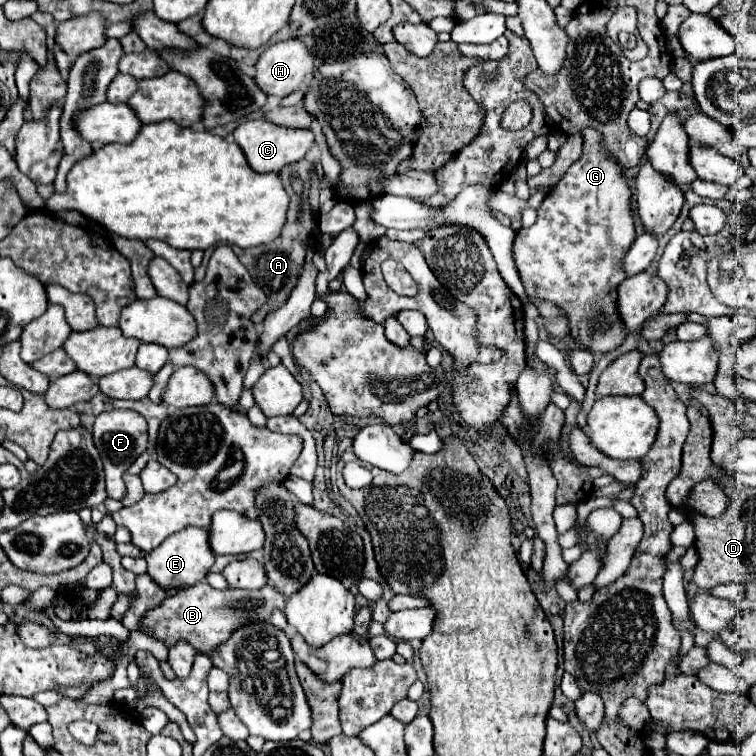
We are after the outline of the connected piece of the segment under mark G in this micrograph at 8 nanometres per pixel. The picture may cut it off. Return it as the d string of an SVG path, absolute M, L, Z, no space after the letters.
M585 128L581 134L585 140L583 156L565 172L559 184L549 190L547 198L539 206L537 222L531 228L517 230L513 256L527 294L549 300L563 308L569 316L571 338L587 346L591 352L605 354L625 340L625 330L617 314L615 298L619 282L625 280L621 260L635 240L635 226L631 216L631 190L615 160L603 150L599 142L601 134L591 128Z

